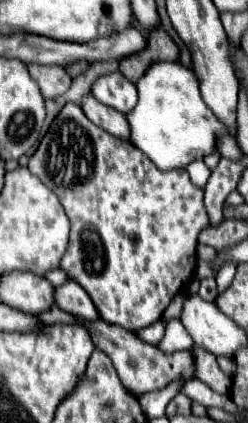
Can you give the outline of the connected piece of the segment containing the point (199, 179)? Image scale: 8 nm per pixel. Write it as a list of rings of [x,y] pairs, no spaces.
[[[198,160],[198,162],[190,162],[190,164],[186,166],[186,170],[188,170],[188,174],[190,174],[192,184],[198,186],[198,188],[204,188],[206,182],[208,182],[208,178],[210,178],[210,174],[212,174],[210,168],[208,168],[202,160]]]

